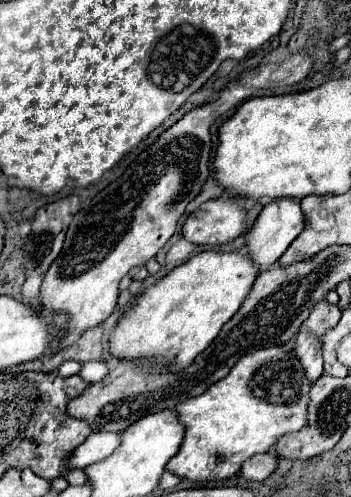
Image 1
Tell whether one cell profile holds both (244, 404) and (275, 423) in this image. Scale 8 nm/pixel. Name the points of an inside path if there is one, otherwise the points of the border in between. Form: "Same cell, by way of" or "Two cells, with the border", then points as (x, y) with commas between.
Same cell, by way of (260, 418)

